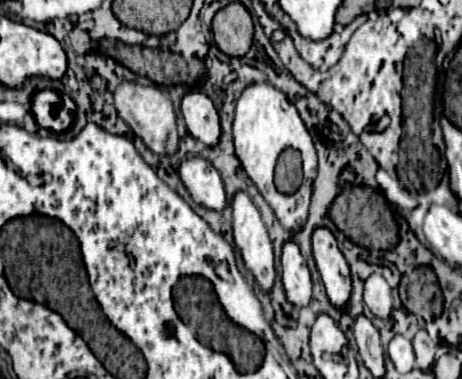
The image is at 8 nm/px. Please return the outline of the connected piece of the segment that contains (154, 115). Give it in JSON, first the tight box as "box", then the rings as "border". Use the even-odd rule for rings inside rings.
{"box":[114,82,178,154],"border":[[[122,82],[114,92],[114,106],[122,120],[132,128],[136,136],[144,140],[144,144],[158,152],[158,154],[174,154],[178,148],[178,134],[176,134],[176,116],[170,98],[162,92],[160,86],[150,84],[142,86],[136,82]]]}

